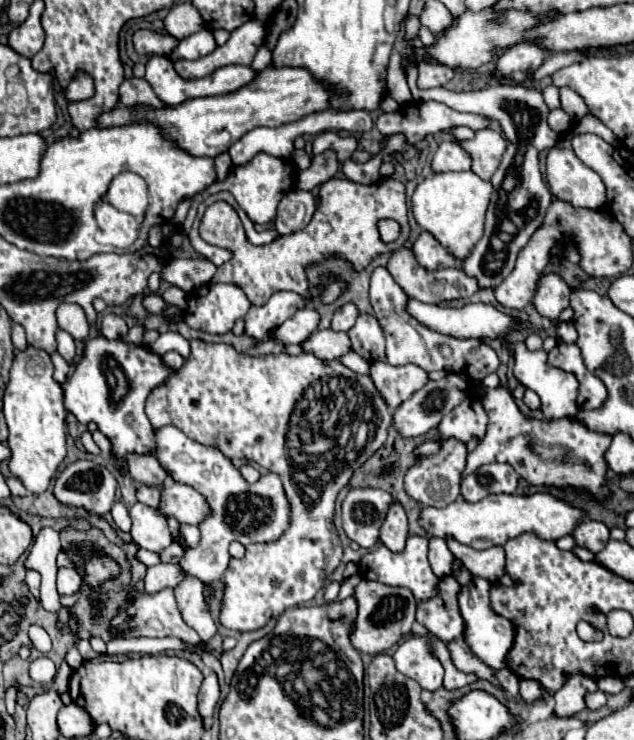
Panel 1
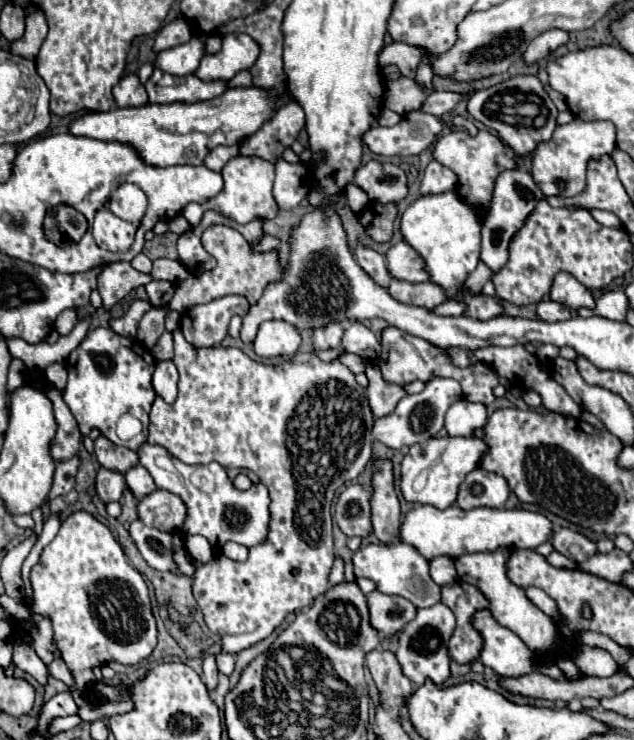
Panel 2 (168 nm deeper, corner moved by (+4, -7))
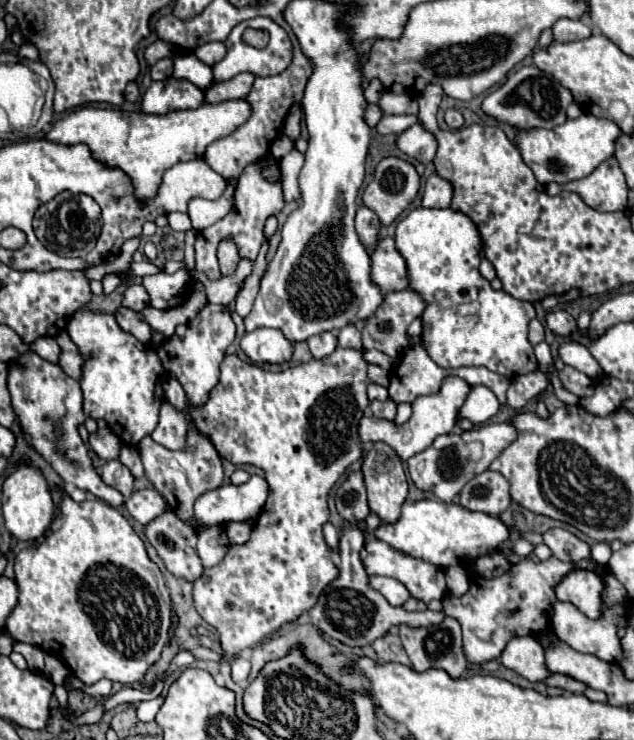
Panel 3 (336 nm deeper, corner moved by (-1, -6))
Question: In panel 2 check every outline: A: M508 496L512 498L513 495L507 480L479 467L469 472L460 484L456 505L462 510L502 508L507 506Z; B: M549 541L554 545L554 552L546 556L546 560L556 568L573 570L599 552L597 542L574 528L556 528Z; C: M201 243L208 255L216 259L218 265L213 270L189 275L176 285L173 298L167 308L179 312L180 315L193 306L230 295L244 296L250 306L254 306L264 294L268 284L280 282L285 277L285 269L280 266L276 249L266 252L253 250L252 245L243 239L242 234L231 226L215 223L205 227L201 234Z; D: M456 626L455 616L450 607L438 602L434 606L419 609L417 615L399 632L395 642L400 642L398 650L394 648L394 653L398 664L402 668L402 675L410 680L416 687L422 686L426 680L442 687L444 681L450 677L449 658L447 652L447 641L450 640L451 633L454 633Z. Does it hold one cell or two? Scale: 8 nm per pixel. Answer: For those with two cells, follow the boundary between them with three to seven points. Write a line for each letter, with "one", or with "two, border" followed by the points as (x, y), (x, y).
A: one
B: two, border (554, 549), (566, 557), (578, 564)
C: one
D: one

